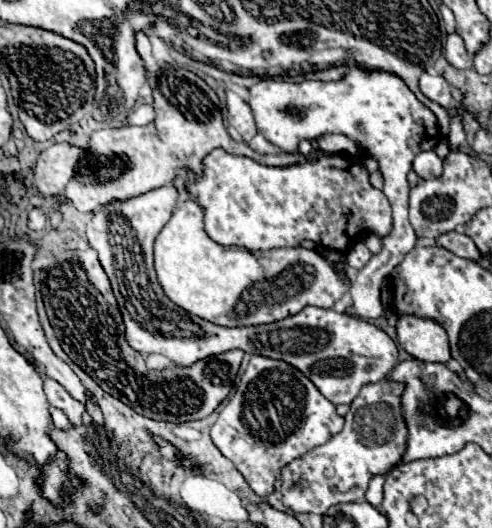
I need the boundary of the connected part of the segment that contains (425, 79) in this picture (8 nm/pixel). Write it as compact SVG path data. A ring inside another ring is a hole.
M423 72L421 78L419 78L419 86L421 86L421 92L429 100L441 104L443 108L449 108L451 106L451 90L449 90L447 80L443 80L443 76Z

